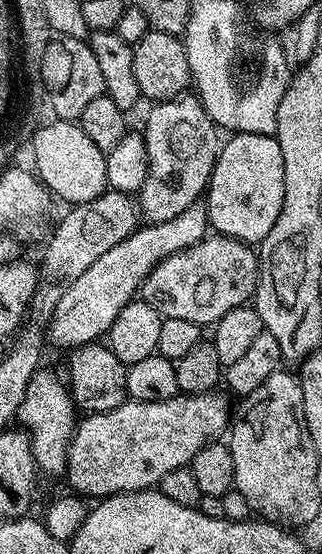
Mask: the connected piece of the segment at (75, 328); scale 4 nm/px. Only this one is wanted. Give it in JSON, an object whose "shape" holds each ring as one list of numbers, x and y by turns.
{"shape":[[196,203,188,211,180,211,176,219,168,219,159,225,143,224,129,237,117,243,110,251,104,252,100,259,84,275,72,283,60,298,55,313,48,326,48,341,59,345,63,351,69,351,80,345,89,345,105,338,109,334,116,315,128,302,139,296,144,279,168,255,176,255,207,236,208,222,206,206]]}

